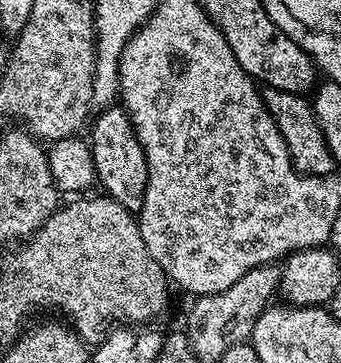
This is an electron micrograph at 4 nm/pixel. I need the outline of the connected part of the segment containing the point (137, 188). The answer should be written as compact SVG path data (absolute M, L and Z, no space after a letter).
M123 108L106 109L99 116L96 126L92 129L92 139L90 138L93 163L96 168L95 180L99 187L101 185L104 188L101 190L107 196L112 197L114 203L118 203L133 215L139 214L148 182L146 155L138 143L136 132L132 129L128 115Z

